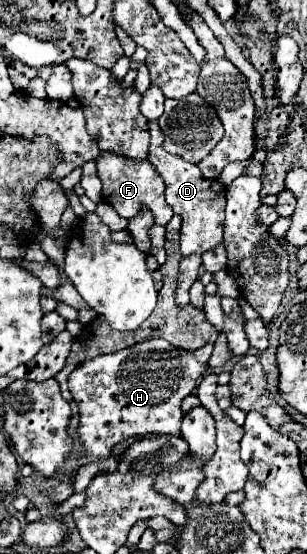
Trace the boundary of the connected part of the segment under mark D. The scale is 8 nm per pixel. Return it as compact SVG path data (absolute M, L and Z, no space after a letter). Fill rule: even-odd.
M157 121L149 123L151 145L147 161L155 167L159 177L165 183L165 199L173 207L177 215L183 219L181 227L181 253L187 255L203 255L205 251L215 249L223 243L223 221L225 221L225 187L219 179L205 179L197 165L183 161L163 149L163 135Z

